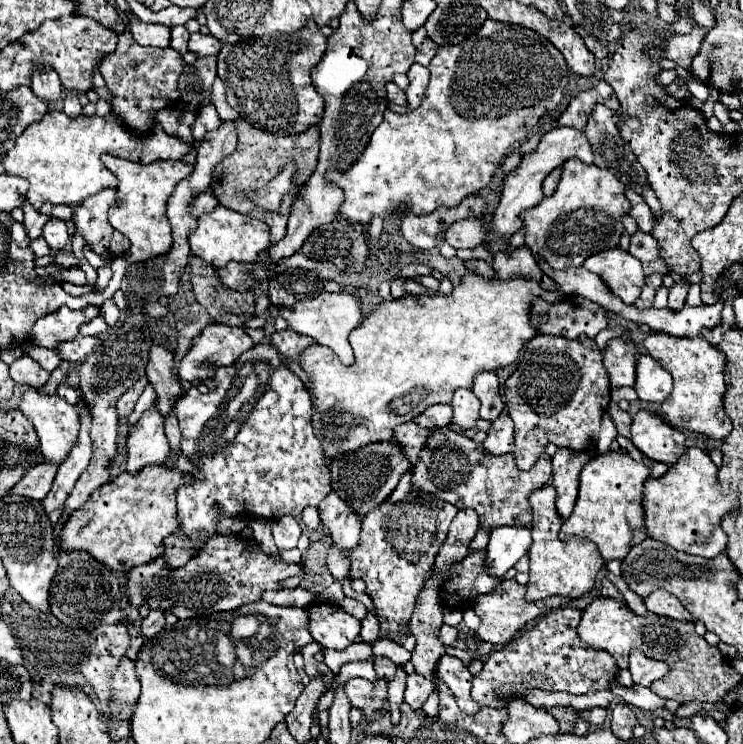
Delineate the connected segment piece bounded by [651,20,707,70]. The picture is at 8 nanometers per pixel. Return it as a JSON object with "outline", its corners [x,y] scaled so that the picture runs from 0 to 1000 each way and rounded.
{"outline":[[[930,27],[930,32],[933,32],[933,43],[930,43],[927,48],[917,48],[917,46],[895,48],[895,67],[876,65],[876,73],[879,73],[879,75],[898,78],[898,81],[903,81],[921,93],[927,94],[930,81],[933,81],[933,75],[938,75],[938,70],[943,67],[946,48],[952,46],[952,43],[949,43],[946,38],[941,38],[933,27]]]}

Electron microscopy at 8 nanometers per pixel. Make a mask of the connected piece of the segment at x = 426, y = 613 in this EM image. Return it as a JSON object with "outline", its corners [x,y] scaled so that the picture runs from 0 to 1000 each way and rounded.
{"outline":[[[577,780],[577,785],[567,790],[567,801],[561,804],[550,847],[561,858],[561,871],[553,882],[559,903],[575,909],[583,917],[588,917],[585,909],[588,887],[599,882],[599,868],[588,858],[594,836],[596,836],[596,812],[594,806],[588,806],[588,780]]]}

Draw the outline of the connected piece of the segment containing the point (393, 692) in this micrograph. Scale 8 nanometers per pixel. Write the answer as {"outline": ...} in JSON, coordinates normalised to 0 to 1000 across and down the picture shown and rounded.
{"outline":[[[534,895],[534,909],[524,917],[524,960],[529,962],[529,973],[534,973],[537,960],[540,960],[540,946],[542,946],[542,925],[545,925],[545,903],[540,895]]]}

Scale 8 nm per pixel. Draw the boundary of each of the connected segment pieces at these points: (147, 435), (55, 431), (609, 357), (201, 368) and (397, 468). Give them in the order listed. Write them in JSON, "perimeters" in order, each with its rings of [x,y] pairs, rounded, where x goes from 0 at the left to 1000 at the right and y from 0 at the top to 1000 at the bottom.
{"perimeters":[[[[209,548],[192,554],[190,565],[174,581],[168,602],[171,602],[168,632],[174,637],[184,637],[203,621],[225,621],[227,594],[219,578],[219,559]]],[[[36,522],[26,551],[31,554],[31,559],[36,565],[42,565],[42,570],[52,586],[52,597],[55,597],[52,605],[58,610],[58,618],[63,624],[77,624],[77,626],[85,624],[85,618],[93,613],[98,597],[104,597],[104,586],[106,586],[106,575],[109,575],[104,548],[79,532],[58,532],[47,522]]],[[[822,454],[817,460],[809,478],[812,478],[814,497],[820,500],[822,524],[855,516],[855,476],[857,468],[849,457]]],[[[284,435],[265,454],[260,454],[254,476],[249,476],[244,481],[244,489],[238,495],[238,505],[241,505],[241,511],[252,511],[252,513],[281,511],[281,508],[287,508],[289,492],[308,492],[308,489],[314,489],[327,473],[332,473],[341,465],[343,465],[343,460],[332,452],[332,446],[327,441]]],[[[505,594],[494,597],[491,602],[483,602],[478,608],[464,608],[454,616],[443,618],[445,632],[445,656],[454,661],[480,694],[491,696],[494,688],[507,683],[507,677],[515,677],[524,669],[524,661],[534,653],[537,642],[553,629],[550,618],[542,613],[540,602],[529,594]]]]}

